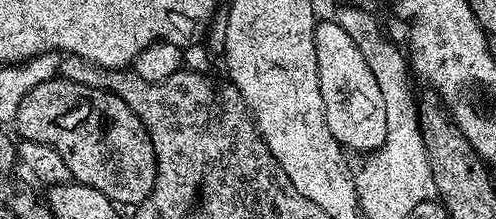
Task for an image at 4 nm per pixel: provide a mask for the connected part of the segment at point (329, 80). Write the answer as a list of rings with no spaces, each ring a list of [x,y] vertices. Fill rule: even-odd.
[[[334,21],[316,22],[315,48],[317,49],[317,77],[321,85],[321,101],[325,105],[325,121],[329,121],[329,133],[348,152],[373,153],[385,141],[385,101],[377,86],[377,77],[365,65],[361,49],[353,37]]]

